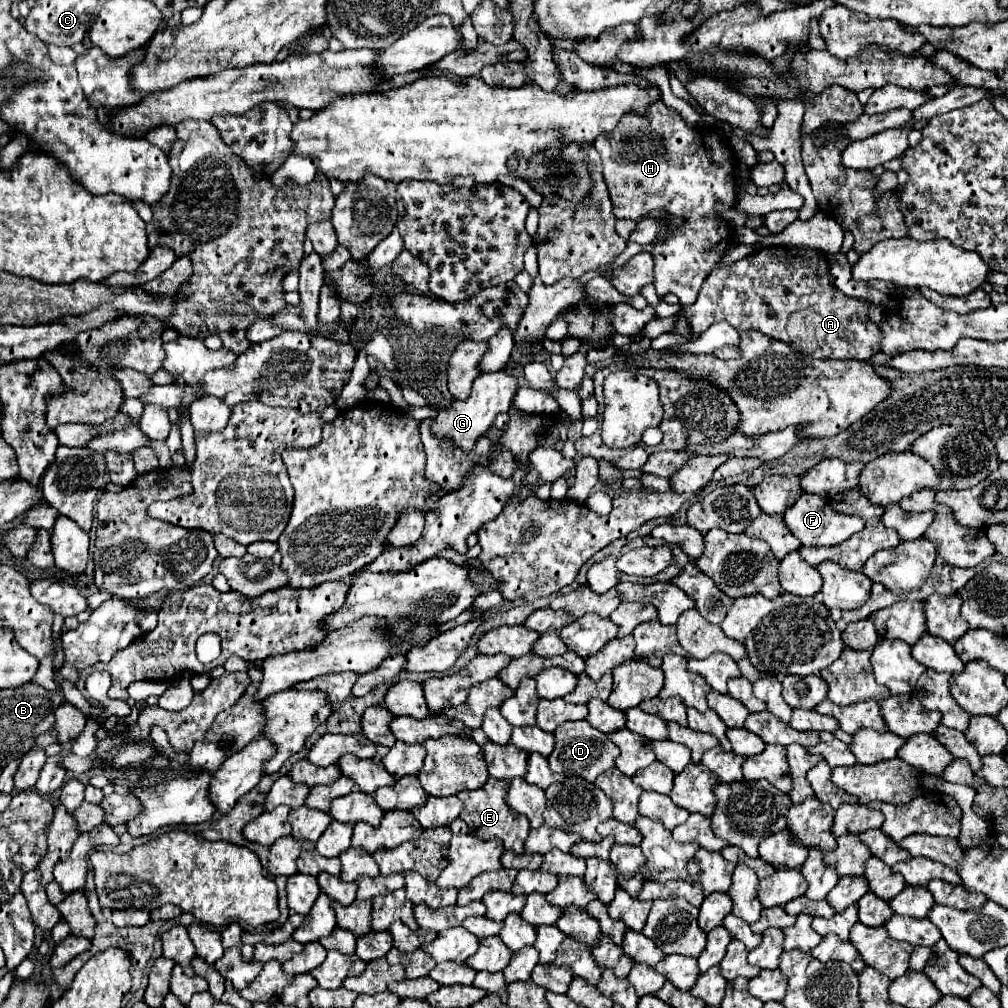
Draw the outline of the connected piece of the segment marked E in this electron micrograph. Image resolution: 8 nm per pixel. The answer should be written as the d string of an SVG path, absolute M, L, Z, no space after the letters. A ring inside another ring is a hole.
M488 778L482 788L460 792L458 798L464 802L464 810L462 810L460 818L468 824L470 834L474 834L476 838L482 838L482 840L500 838L504 842L506 850L514 850L516 854L522 854L524 852L524 842L528 838L528 832L530 832L530 822L524 814L518 814L518 812L510 810L510 806L504 800L506 788L508 788L506 780Z

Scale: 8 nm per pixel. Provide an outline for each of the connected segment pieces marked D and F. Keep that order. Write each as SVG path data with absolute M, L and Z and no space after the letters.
M586 720L566 722L566 724L558 726L558 730L554 730L554 736L556 736L556 744L554 744L552 754L548 756L550 768L554 772L564 774L564 776L580 776L588 782L594 782L604 770L614 766L614 760L618 756L618 748L604 732L592 728Z
M802 494L796 504L792 504L784 512L784 524L790 528L790 532L804 544L804 546L836 546L848 540L852 534L862 530L864 522L858 516L846 516L838 514L830 508L826 498L820 498L816 494Z

